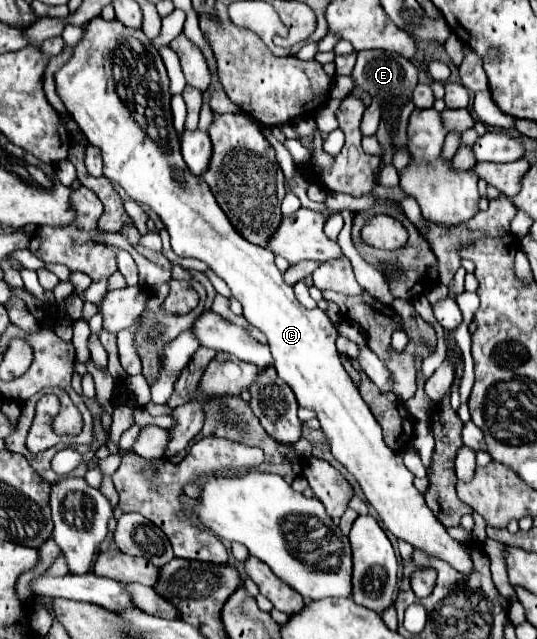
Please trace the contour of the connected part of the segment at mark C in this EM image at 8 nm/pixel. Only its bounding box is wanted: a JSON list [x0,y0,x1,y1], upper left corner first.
[56,17,472,575]

